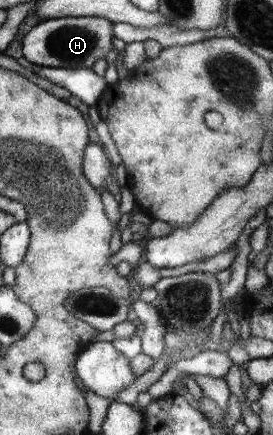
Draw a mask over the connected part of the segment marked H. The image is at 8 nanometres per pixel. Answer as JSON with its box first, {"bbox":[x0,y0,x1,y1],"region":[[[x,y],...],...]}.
{"bbox":[22,17,111,68],"region":[[[57,17],[34,25],[22,39],[22,57],[42,67],[91,68],[111,50],[111,21],[103,17]]]}

